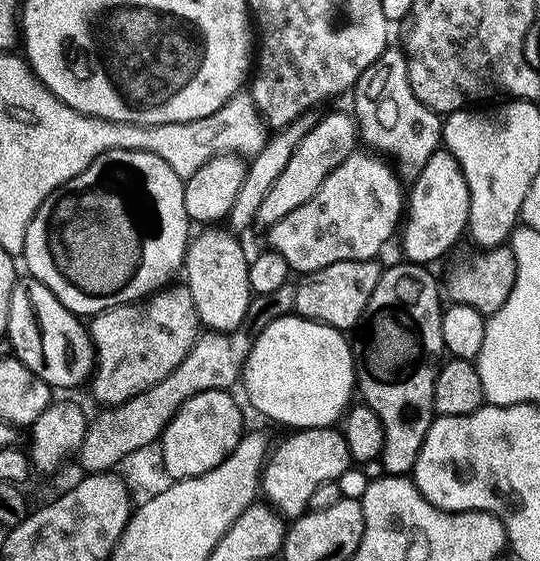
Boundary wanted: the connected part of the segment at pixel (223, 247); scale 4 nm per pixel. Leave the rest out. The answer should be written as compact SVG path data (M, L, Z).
M238 242L186 243L184 284L192 292L192 304L196 304L198 321L207 331L225 332L242 325L252 297L249 286L249 264L251 259Z

